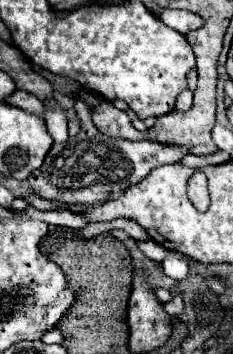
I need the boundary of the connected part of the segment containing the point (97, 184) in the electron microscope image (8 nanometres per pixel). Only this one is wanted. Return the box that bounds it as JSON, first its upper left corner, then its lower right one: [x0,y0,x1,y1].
[28,100,184,206]

